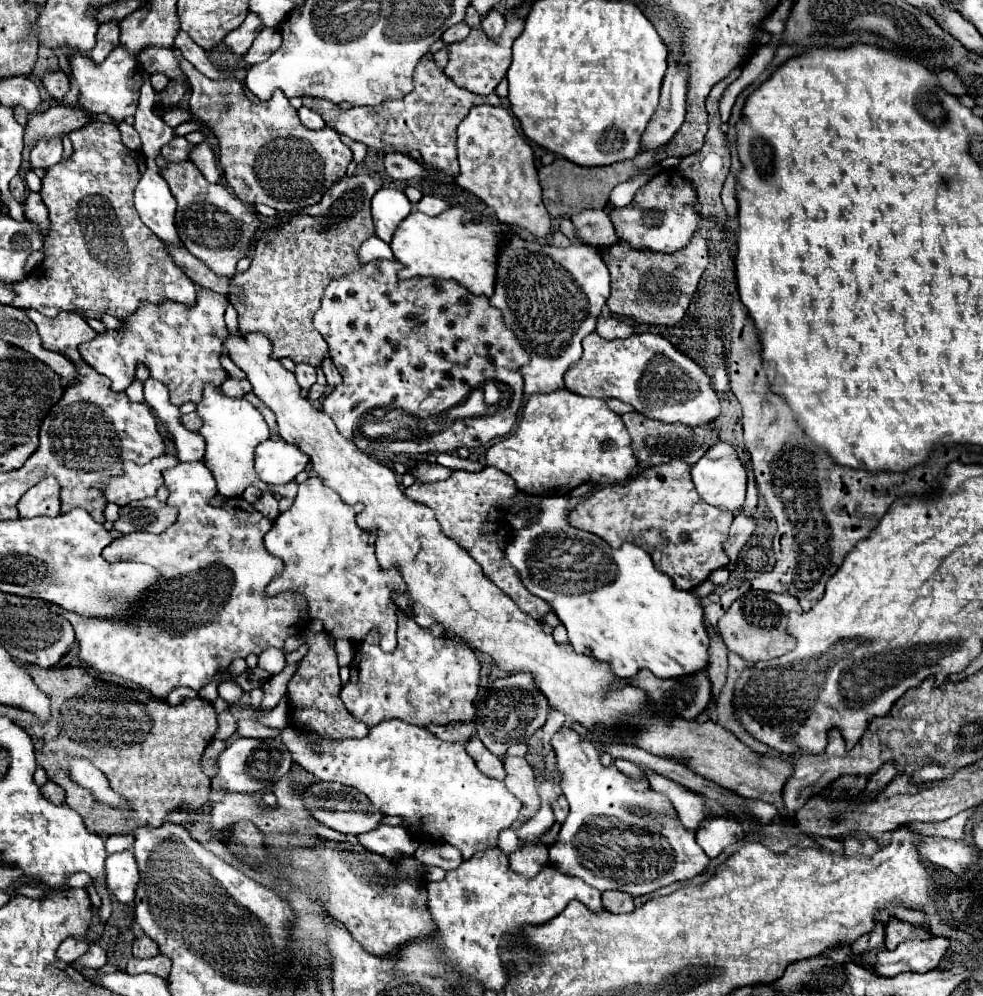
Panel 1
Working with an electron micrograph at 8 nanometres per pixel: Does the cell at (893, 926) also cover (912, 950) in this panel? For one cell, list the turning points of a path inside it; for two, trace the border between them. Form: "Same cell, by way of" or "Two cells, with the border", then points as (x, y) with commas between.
Two cells, with the border (884, 948), (887, 948), (889, 951), (894, 951), (900, 944), (903, 944), (904, 942), (914, 940), (928, 941), (930, 938), (932, 938), (932, 936)

